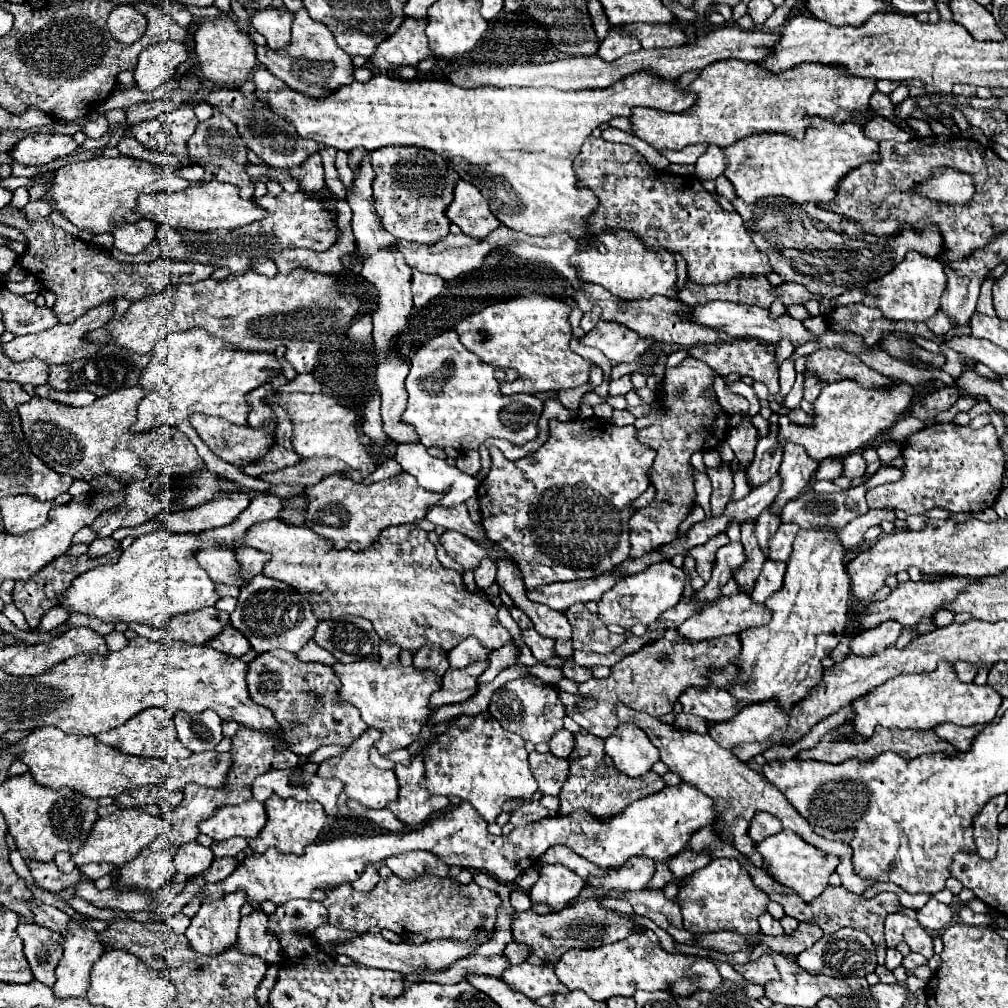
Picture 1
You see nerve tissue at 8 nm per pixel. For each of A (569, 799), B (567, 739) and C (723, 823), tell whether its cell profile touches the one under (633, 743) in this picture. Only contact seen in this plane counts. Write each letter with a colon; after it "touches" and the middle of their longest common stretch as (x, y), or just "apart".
A: touches (619, 770)
B: apart
C: touches (645, 734)

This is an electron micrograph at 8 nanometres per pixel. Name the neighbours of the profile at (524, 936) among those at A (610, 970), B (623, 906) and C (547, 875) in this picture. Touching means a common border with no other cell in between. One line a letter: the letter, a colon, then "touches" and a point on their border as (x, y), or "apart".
A: touches (595, 947)
B: touches (612, 910)
C: touches (561, 909)

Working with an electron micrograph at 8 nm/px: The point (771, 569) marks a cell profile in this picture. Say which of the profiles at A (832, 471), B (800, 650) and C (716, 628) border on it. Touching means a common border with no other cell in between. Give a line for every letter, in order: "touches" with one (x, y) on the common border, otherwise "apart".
A: apart
B: touches (781, 585)
C: touches (755, 601)

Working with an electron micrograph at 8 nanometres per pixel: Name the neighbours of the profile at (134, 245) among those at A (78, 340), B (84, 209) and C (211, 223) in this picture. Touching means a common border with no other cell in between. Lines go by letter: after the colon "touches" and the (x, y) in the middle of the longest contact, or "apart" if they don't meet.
A: apart
B: touches (125, 220)
C: touches (150, 219)

